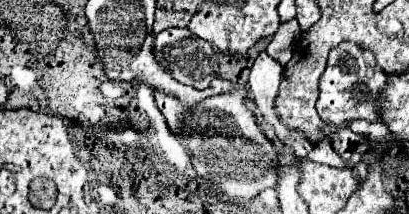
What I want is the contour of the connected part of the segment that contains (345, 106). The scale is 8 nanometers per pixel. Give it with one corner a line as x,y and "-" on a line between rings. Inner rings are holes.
342,43
330,51
328,67
320,77
320,97
316,103
318,115
328,125
348,125
356,119
366,119
370,123
380,123
380,95
386,87
386,73
376,65
376,59
370,51
360,49
356,43

